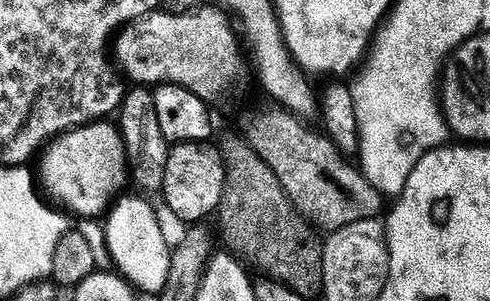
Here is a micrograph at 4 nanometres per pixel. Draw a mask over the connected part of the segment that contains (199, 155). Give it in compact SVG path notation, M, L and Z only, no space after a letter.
M205 142L179 143L171 146L168 157L167 172L160 192L166 198L166 207L186 225L198 225L215 214L220 205L220 197L224 193L224 173L222 152L217 146L206 147Z

